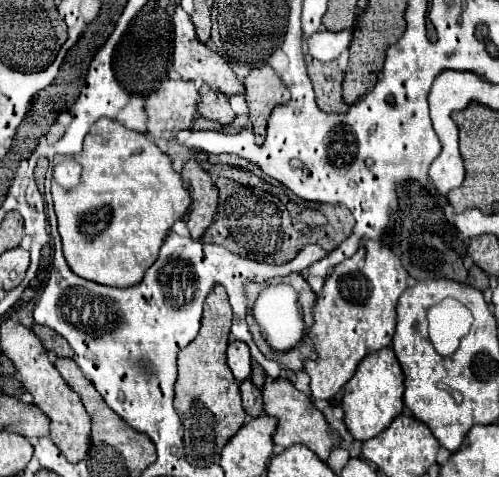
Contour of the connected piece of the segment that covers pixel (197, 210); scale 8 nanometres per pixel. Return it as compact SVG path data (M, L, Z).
M195 160L185 162L181 178L193 198L187 216L187 226L191 230L191 238L199 240L209 228L209 224L213 222L213 216L217 212L219 192L217 186L211 182L209 174Z

